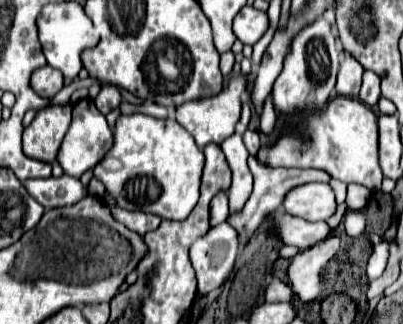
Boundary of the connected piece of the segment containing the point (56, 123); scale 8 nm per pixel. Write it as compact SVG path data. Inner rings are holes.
M48 106L42 108L32 124L24 130L22 150L28 158L40 162L54 162L62 144L62 138L72 120L72 106Z

